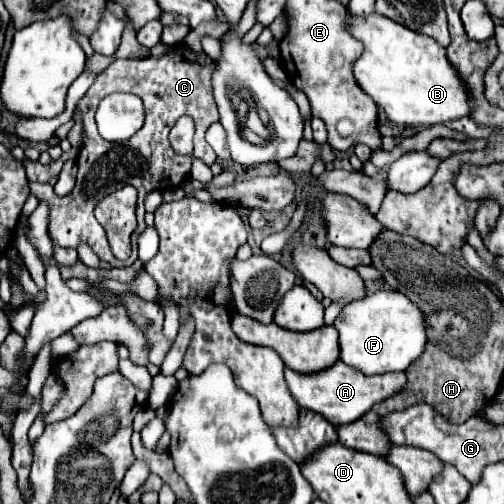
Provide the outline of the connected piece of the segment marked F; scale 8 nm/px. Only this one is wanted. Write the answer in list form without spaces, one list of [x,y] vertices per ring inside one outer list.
[[[377,291],[343,307],[335,319],[339,331],[339,359],[363,375],[405,371],[425,347],[425,317],[405,295],[397,291]]]

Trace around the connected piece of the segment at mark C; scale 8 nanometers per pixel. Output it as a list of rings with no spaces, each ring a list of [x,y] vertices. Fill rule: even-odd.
[[[177,45],[177,47],[173,47],[167,55],[163,55],[163,57],[159,57],[159,59],[155,59],[155,57],[147,57],[147,59],[115,59],[103,73],[99,73],[99,77],[97,77],[97,81],[93,83],[93,87],[85,93],[85,97],[77,103],[77,109],[81,111],[81,119],[83,119],[83,125],[85,125],[85,133],[83,133],[83,145],[81,145],[81,151],[79,151],[79,155],[77,155],[77,167],[79,167],[79,173],[77,173],[77,183],[75,183],[75,187],[73,187],[73,191],[69,193],[69,195],[65,195],[64,197],[58,197],[52,186],[50,184],[42,184],[37,182],[29,182],[30,191],[33,191],[39,199],[47,199],[49,201],[49,205],[51,205],[51,211],[49,211],[49,235],[51,235],[51,239],[57,243],[57,245],[61,245],[61,247],[73,247],[73,249],[77,249],[77,245],[79,243],[89,243],[91,247],[93,247],[93,251],[99,255],[99,259],[101,261],[107,261],[111,267],[123,267],[123,265],[133,265],[135,261],[138,259],[138,245],[137,239],[139,238],[139,233],[145,229],[145,221],[143,221],[143,215],[145,215],[145,207],[143,207],[143,197],[145,197],[145,193],[149,193],[149,191],[153,191],[153,189],[169,189],[169,187],[179,187],[181,185],[181,181],[185,181],[185,175],[189,175],[189,169],[191,169],[191,161],[193,161],[193,157],[191,155],[195,155],[195,157],[199,157],[201,161],[205,161],[207,165],[211,165],[213,161],[215,161],[215,151],[207,145],[207,141],[205,141],[205,131],[209,129],[209,125],[211,123],[219,121],[219,113],[217,113],[217,105],[215,105],[215,99],[213,99],[213,87],[211,87],[211,75],[213,75],[213,71],[215,71],[215,63],[213,63],[213,59],[209,59],[205,53],[193,53],[189,47],[185,47],[185,45]],[[115,91],[123,91],[123,93],[135,93],[137,97],[141,97],[141,101],[143,101],[143,105],[145,105],[145,125],[141,127],[141,131],[135,135],[135,137],[131,137],[129,141],[125,141],[125,143],[121,143],[121,145],[111,145],[111,143],[107,143],[105,139],[101,139],[101,135],[97,133],[97,125],[95,125],[95,111],[97,111],[97,105],[99,105],[99,101],[103,99],[103,97],[107,97],[109,93],[115,93]],[[181,115],[188,115],[192,117],[195,122],[195,135],[194,135],[194,152],[191,155],[179,155],[179,153],[175,153],[173,149],[171,149],[171,145],[169,145],[169,139],[167,139],[167,135],[169,135],[169,131],[171,131],[171,127],[175,125],[175,121],[181,117]],[[123,185],[133,185],[137,190],[137,204],[136,204],[136,217],[137,217],[137,228],[134,231],[131,239],[132,253],[131,257],[129,257],[129,261],[117,261],[117,259],[113,259],[113,253],[111,253],[111,249],[109,249],[109,243],[107,243],[107,235],[105,235],[105,229],[101,227],[101,223],[95,219],[95,215],[93,215],[93,209],[95,209],[95,205],[99,203],[99,199],[101,197],[105,197],[105,195],[109,195],[111,191],[115,191],[115,189],[119,189],[119,187],[123,187]]]

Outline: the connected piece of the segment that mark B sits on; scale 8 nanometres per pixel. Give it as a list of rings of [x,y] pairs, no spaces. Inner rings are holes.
[[[375,13],[367,15],[365,19],[351,17],[349,29],[365,45],[363,55],[357,59],[357,63],[353,67],[353,75],[359,81],[359,85],[363,87],[363,91],[367,95],[371,95],[371,99],[387,113],[387,117],[393,123],[429,127],[435,123],[457,121],[461,117],[471,115],[473,107],[471,107],[471,97],[467,93],[467,85],[463,83],[463,77],[459,75],[459,71],[449,63],[447,51],[439,43],[435,43],[435,39],[409,31],[407,27],[393,23],[391,19],[387,19],[383,15],[375,15]]]

